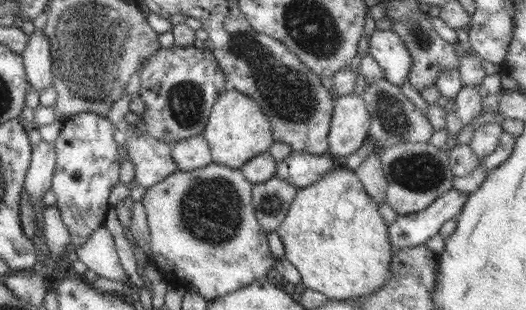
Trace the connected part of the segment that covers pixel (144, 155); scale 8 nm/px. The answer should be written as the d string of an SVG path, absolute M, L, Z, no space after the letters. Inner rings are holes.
M128 125L126 154L134 168L134 181L147 189L166 176L178 171L172 161L172 146L162 140L138 134L134 125Z

